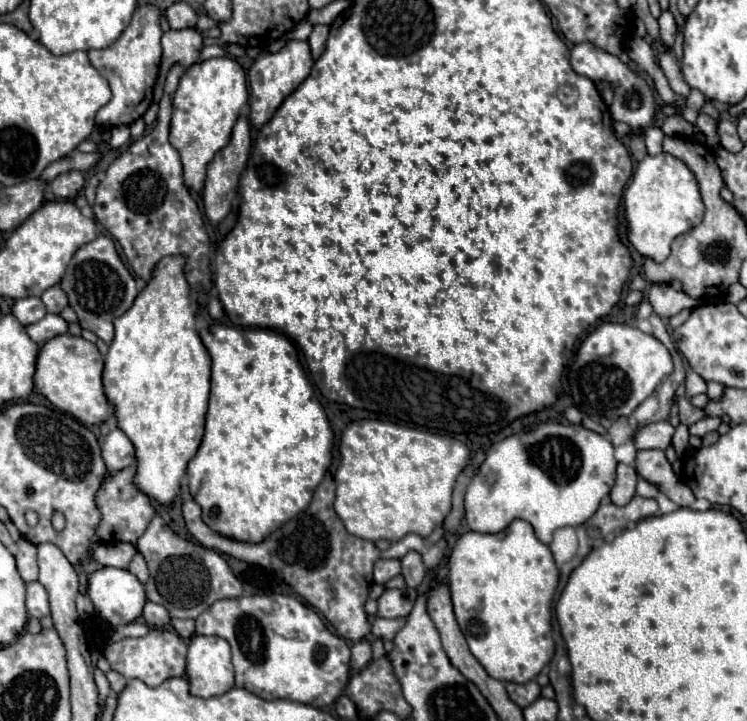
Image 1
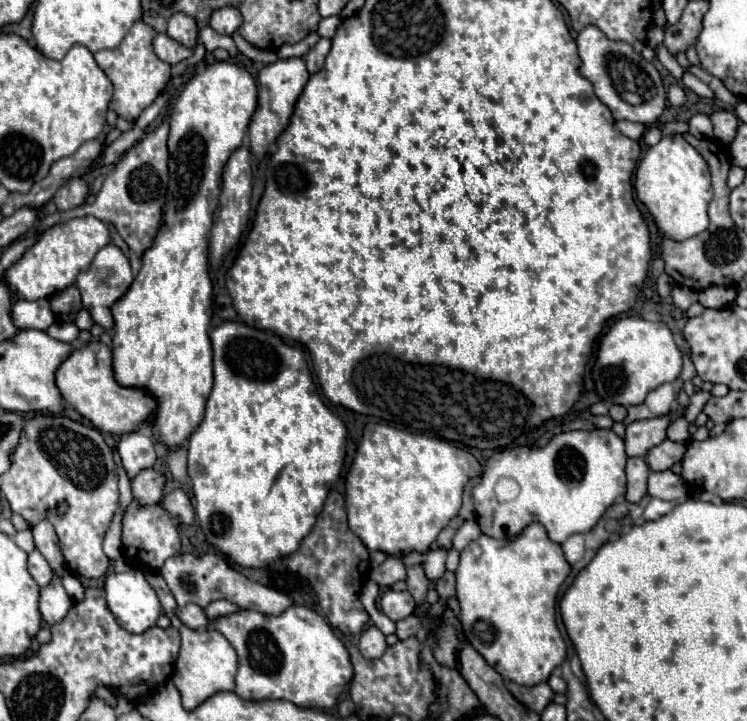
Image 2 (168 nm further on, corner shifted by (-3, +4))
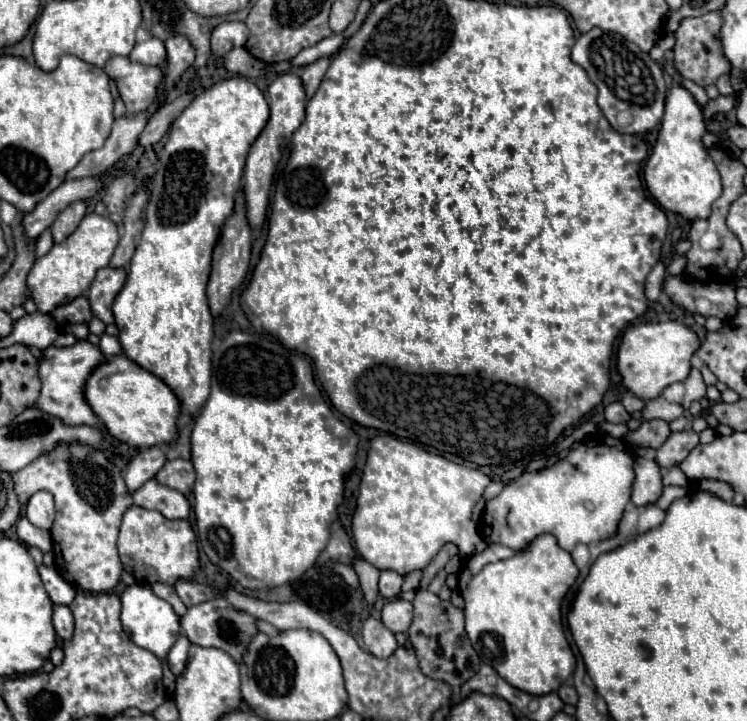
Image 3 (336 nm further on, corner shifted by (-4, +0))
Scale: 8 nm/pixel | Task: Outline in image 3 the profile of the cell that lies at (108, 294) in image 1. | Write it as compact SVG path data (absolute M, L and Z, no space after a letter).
M100 269L92 287L88 289L88 299L92 305L92 311L98 319L104 323L114 323L112 315L112 303L116 295L120 293L122 285L126 281L126 271L124 269Z

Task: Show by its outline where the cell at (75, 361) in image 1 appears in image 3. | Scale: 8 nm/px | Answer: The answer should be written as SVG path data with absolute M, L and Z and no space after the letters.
M116 355L94 369L86 381L86 399L94 413L104 421L110 435L132 447L170 445L178 439L180 399L156 375L142 369L126 355Z

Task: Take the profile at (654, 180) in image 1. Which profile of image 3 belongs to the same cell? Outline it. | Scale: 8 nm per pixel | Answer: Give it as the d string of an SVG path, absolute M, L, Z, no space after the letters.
M672 85L666 95L666 111L662 117L658 141L644 167L644 179L658 205L690 221L706 219L710 215L712 203L722 195L720 173L702 143L704 133L704 115L694 95L684 85Z

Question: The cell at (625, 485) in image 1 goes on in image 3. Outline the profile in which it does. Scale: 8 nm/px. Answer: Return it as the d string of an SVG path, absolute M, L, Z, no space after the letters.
M636 457L634 471L636 471L636 481L632 487L632 503L638 507L656 503L664 489L658 463L646 457Z

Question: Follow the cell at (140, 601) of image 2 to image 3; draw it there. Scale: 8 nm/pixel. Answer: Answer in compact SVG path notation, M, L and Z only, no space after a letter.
M132 585L122 593L122 627L126 635L138 645L154 653L163 667L163 683L166 689L173 693L175 691L175 677L168 667L168 651L180 637L180 617L172 609L172 605L152 593L148 585Z

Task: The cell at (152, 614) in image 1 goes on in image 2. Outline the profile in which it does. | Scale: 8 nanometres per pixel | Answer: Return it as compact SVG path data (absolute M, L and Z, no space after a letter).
M193 603L185 605L183 609L175 609L175 615L181 619L181 623L185 623L185 625L191 627L191 629L201 629L201 627L205 627L207 621L209 621L209 619L205 617L203 609L197 607L197 605L193 605Z

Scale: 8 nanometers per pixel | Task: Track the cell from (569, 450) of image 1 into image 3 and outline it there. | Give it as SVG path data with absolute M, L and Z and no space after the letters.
M604 435L602 439L584 441L578 449L574 449L566 459L562 459L554 467L524 473L520 479L506 485L496 499L488 501L480 519L480 535L486 543L500 543L514 551L526 549L542 533L552 533L558 539L558 545L566 551L572 551L578 543L590 545L602 539L610 539L616 535L624 507L630 501L634 483L632 465L634 457L628 453L628 447L622 445L622 441L610 435Z

